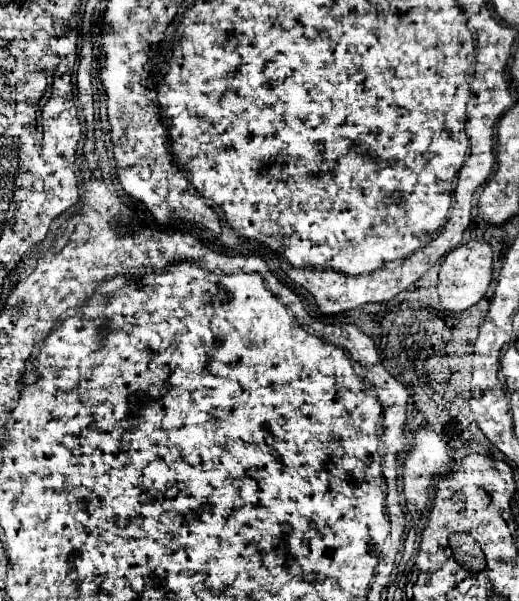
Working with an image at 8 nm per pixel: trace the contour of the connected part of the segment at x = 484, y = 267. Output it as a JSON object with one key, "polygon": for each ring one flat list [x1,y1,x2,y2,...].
{"polygon":[[470,240,464,248,454,248,446,258,442,260,442,268,438,274,438,296,444,310,450,312,462,312,474,304,478,304,492,282,492,248,490,244,480,244,476,240]]}

